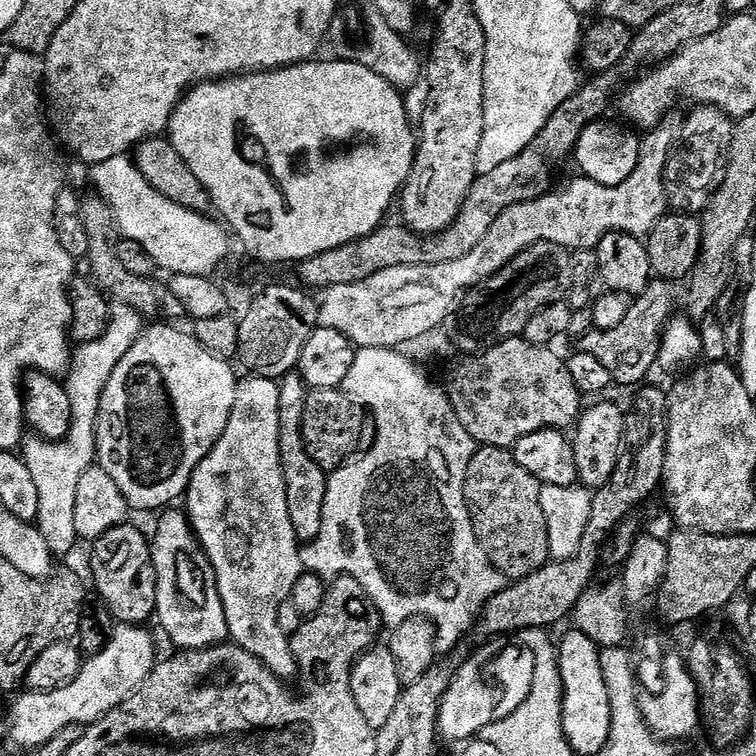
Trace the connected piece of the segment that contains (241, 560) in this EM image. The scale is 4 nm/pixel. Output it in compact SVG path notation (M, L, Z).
M249 375L244 379L241 379L236 385L236 397L234 398L234 406L232 407L230 422L226 426L226 430L220 435L220 441L209 450L208 457L194 470L192 481L188 483L188 490L186 493L188 508L186 507L186 515L191 523L192 531L195 532L197 540L200 541L200 546L204 550L204 555L208 557L208 564L212 568L212 575L216 577L216 589L222 598L222 606L224 607L226 622L228 623L229 637L233 640L238 636L244 636L244 644L252 644L252 640L256 640L256 632L252 632L252 628L256 628L256 624L260 624L260 620L272 620L272 608L278 610L281 604L289 599L291 592L294 590L294 584L302 573L302 567L300 563L301 545L297 541L294 526L291 525L290 512L287 510L286 486L283 468L280 465L280 385L277 381L267 380L261 376Z

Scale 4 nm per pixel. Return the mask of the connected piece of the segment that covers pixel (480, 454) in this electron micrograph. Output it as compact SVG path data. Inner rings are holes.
M480 446L472 453L464 490L472 529L488 561L500 571L501 577L512 582L534 574L550 560L541 487L540 480L530 470L518 466L509 449Z

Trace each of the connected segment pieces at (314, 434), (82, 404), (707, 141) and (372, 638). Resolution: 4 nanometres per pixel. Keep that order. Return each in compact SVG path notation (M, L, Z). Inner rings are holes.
M317 388L307 393L301 434L314 463L322 469L335 470L367 453L374 429L365 409L356 400L334 388Z
M113 303L108 314L108 325L102 338L89 344L81 344L71 353L70 367L66 373L66 389L72 411L72 423L84 426L84 433L88 439L96 437L96 419L100 409L98 385L108 380L110 374L114 374L115 364L122 362L122 358L126 358L126 354L132 349L134 342L138 342L140 333L145 331L145 328L145 317L130 310L130 306Z
M707 106L697 107L688 116L684 124L684 134L679 137L678 143L668 161L668 167L664 170L664 194L669 205L672 204L677 213L700 214L712 201L712 196L720 189L726 178L726 170L732 159L732 130L734 124L725 112L718 108Z
M339 575L327 585L324 604L315 616L309 616L301 623L295 636L291 637L291 652L298 661L298 672L301 677L314 674L316 688L350 688L350 674L356 661L377 643L376 635L382 629L380 613L369 603L366 590L353 576Z

